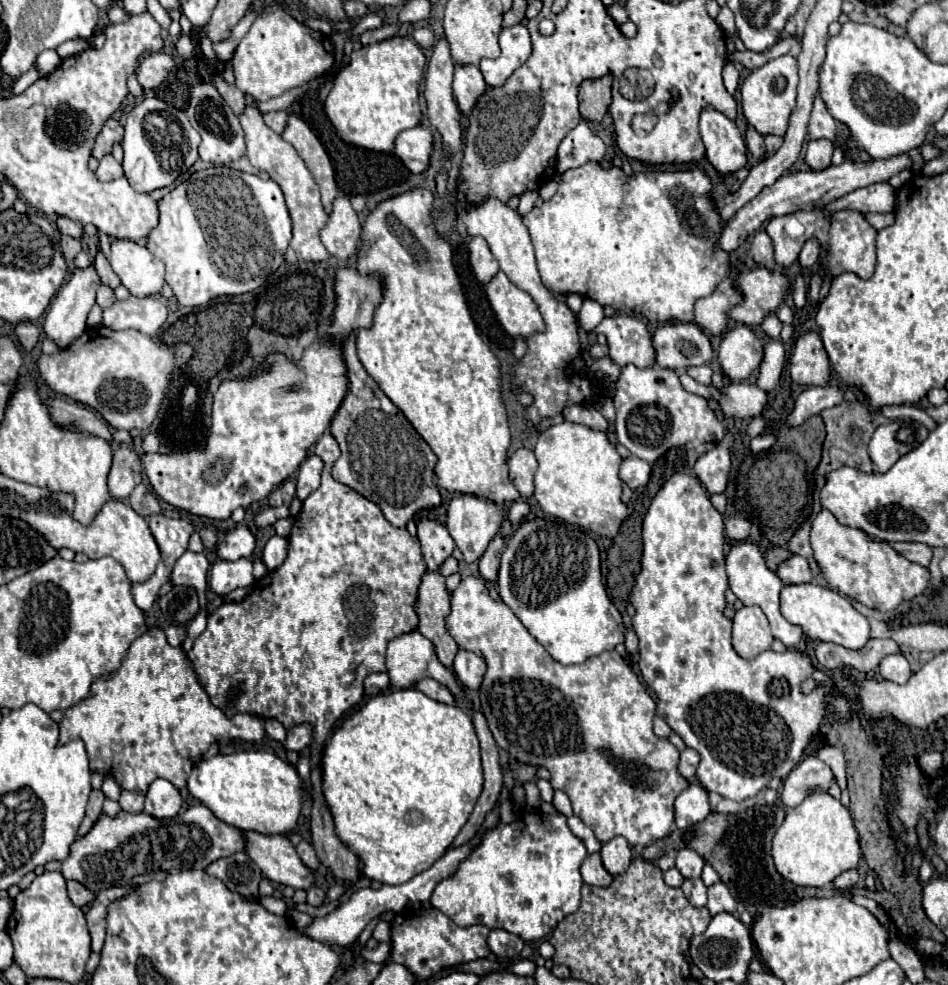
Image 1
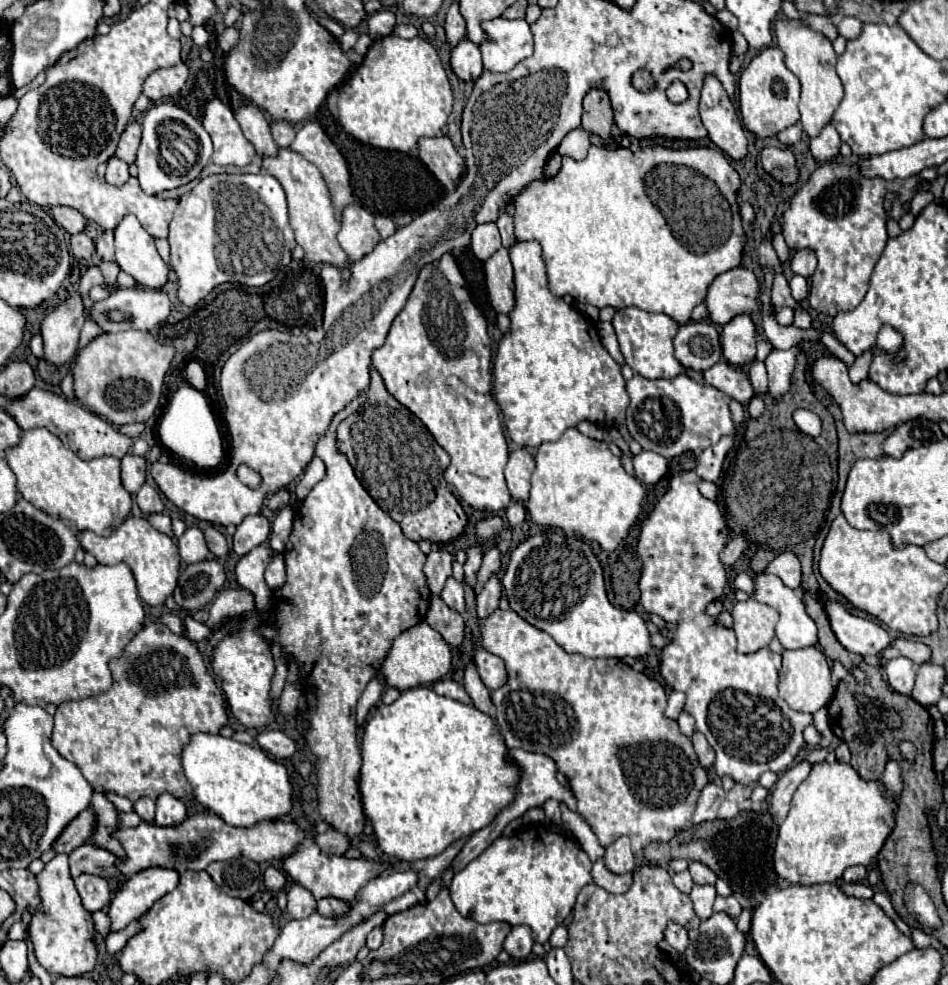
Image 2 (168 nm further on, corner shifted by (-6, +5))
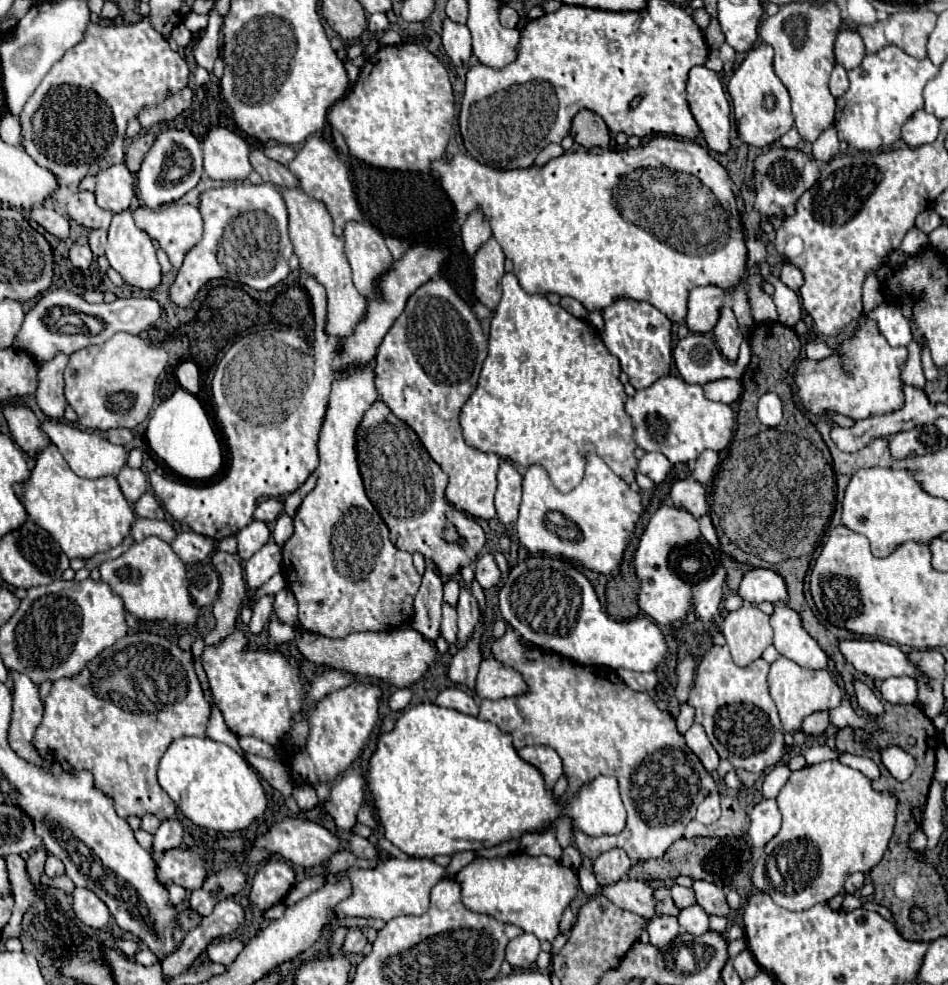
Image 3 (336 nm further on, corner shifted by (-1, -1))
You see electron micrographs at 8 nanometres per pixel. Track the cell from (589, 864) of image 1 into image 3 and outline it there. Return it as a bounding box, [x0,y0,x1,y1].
[603,879,657,921]

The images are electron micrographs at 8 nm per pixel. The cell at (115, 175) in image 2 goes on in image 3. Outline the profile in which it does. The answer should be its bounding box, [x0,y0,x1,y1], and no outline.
[95,163,135,213]

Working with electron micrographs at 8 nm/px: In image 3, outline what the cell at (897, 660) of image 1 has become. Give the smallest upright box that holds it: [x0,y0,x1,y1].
[881,677,919,705]

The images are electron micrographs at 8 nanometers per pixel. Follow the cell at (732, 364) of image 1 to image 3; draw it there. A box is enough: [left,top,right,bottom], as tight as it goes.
[713,307,743,361]

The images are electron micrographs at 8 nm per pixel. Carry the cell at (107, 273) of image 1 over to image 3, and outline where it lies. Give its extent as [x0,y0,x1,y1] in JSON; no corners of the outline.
[89,229,107,257]

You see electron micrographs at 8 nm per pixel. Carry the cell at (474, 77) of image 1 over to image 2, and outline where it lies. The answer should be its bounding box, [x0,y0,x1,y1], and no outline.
[450,37,484,83]

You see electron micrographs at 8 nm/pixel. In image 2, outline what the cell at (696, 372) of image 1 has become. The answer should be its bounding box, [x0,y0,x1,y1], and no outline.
[704,361,752,403]

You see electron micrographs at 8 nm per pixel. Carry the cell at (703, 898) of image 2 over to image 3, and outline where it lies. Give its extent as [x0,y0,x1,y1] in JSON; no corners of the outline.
[677,905,709,935]

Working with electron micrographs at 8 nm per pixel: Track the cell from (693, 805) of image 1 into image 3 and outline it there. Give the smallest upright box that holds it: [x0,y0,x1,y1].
[697,793,721,825]

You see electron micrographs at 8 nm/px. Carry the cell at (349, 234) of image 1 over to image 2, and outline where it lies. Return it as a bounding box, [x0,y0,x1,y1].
[338,203,380,261]

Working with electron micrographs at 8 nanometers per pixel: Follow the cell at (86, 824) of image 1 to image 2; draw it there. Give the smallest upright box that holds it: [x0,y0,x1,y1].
[54,805,96,853]

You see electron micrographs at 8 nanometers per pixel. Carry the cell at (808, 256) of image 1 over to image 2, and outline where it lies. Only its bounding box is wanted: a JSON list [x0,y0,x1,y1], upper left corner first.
[790,249,816,277]

